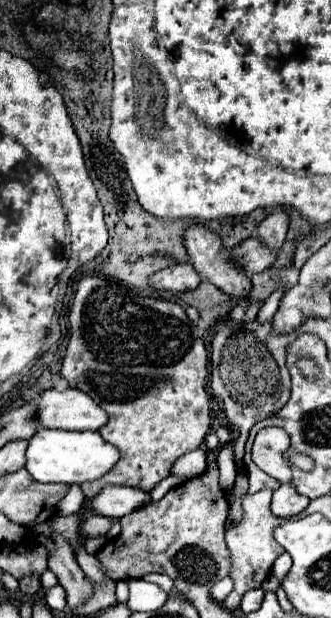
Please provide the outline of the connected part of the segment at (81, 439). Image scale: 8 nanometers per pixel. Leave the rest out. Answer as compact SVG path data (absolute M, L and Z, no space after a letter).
M36 430L28 440L26 470L38 482L82 484L104 476L120 458L120 452L102 440L98 432L66 432L66 430Z

